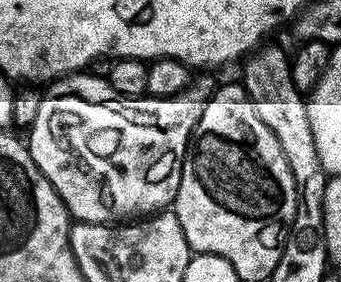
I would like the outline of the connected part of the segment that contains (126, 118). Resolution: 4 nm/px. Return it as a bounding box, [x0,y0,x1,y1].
[26,70,214,224]

